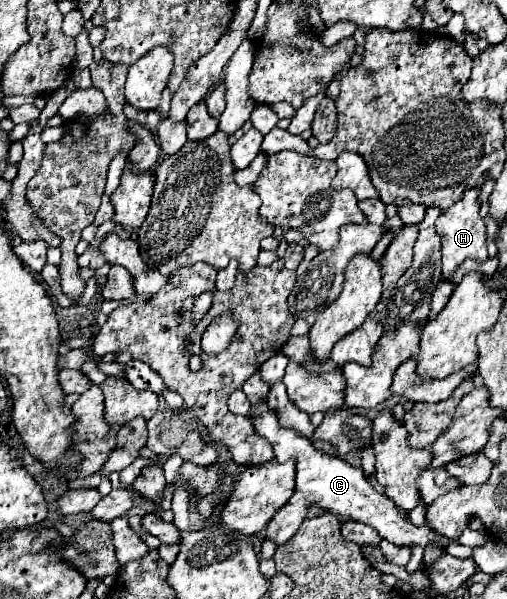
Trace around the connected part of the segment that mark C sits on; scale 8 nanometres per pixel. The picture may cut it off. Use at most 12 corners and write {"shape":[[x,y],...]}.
{"shape":[[250,407],[276,461],[298,459],[296,499],[372,525],[404,547],[448,547],[378,493],[360,467]]}

